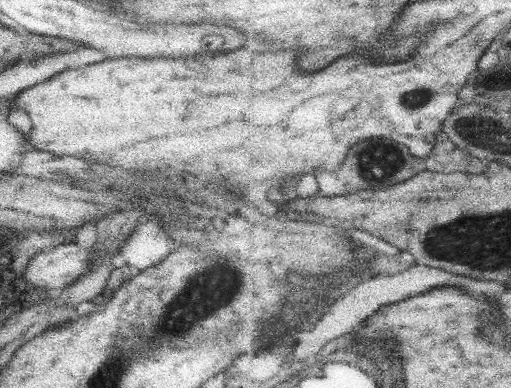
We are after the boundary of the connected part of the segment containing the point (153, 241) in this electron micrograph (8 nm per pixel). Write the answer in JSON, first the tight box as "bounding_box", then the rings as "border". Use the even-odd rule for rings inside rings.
{"bounding_box":[116,214,173,271],"border":[[[148,214],[146,222],[138,225],[136,230],[130,232],[130,235],[126,238],[120,250],[116,252],[116,256],[121,256],[128,265],[132,265],[132,267],[136,267],[136,269],[142,271],[147,267],[161,262],[173,249],[172,239],[169,239],[163,232],[159,218],[153,214]]]}

